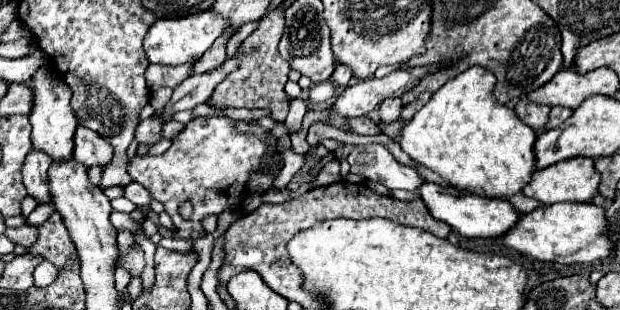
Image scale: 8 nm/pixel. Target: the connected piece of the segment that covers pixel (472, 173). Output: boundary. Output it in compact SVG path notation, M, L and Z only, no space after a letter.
M471 66L453 80L447 80L431 96L431 100L413 116L413 120L407 122L407 126L401 132L399 144L403 152L407 152L415 162L437 172L451 186L467 190L477 196L507 200L519 194L529 184L531 174L537 168L537 158L535 158L537 134L531 126L519 122L519 118L513 114L511 108L495 102L491 94L493 86L495 86L495 76L483 66Z

